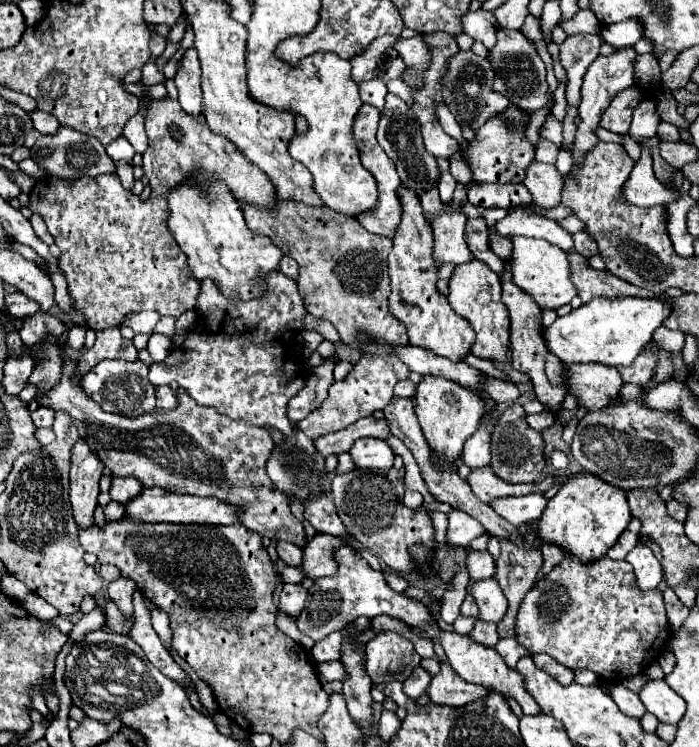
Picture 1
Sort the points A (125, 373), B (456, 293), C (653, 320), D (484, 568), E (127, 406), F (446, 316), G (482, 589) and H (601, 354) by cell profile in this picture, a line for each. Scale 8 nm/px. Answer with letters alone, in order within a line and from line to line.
A E
B
C H
D
F
G

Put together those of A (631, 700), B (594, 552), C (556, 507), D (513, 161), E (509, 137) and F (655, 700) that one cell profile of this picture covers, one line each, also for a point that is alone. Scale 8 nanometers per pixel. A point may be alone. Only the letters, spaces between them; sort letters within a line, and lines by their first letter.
A
B C
D E
F

